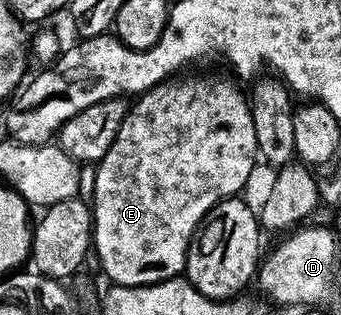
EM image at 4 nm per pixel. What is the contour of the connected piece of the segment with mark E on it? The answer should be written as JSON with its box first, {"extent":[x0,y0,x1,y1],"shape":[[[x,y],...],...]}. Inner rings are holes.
{"extent":[89,77,259,286],"shape":[[[230,77],[227,78],[187,78],[184,82],[168,80],[138,95],[121,124],[121,132],[117,132],[117,140],[113,140],[109,152],[105,152],[103,159],[94,167],[95,183],[91,186],[91,198],[89,197],[93,254],[99,257],[100,268],[112,278],[110,281],[114,285],[152,286],[170,278],[180,277],[187,264],[187,249],[191,243],[191,237],[195,235],[195,229],[199,227],[203,217],[224,198],[238,195],[239,189],[250,180],[251,173],[255,170],[259,149],[257,148],[257,136],[253,132],[253,116],[249,98],[244,91],[242,94],[234,86],[236,83]]]}

